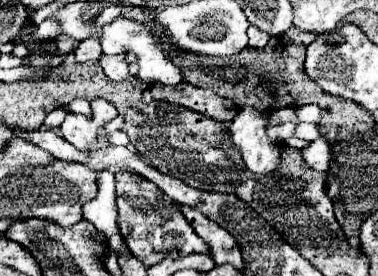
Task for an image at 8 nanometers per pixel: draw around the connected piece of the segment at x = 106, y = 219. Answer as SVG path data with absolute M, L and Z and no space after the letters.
M99 171L97 177L97 197L83 205L83 219L93 223L95 229L105 235L109 249L121 251L125 239L117 227L117 209L115 209L115 177L111 171Z

